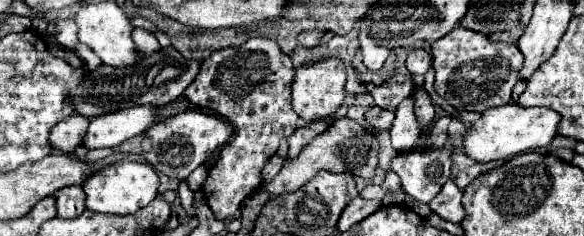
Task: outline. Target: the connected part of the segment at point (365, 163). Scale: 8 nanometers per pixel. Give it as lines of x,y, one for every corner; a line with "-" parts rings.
346,117
336,119
328,131
324,131
322,135
314,137
308,145
302,147
302,151
298,153
298,157
286,157
280,173
274,177
274,181
268,183
268,191
272,195
282,195
282,193
292,193
296,189
300,189
304,183
308,183
320,169
328,169
328,171
348,171
356,177
364,177
364,179
372,179
374,169
378,165
378,141
374,135
366,133
366,129
356,123
350,121

